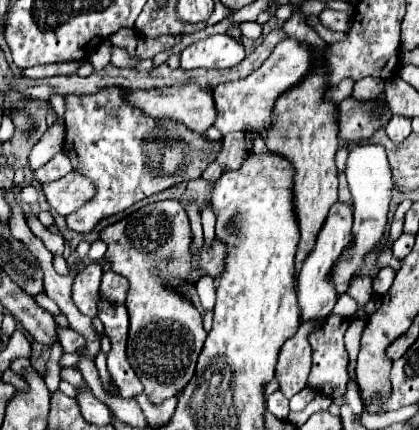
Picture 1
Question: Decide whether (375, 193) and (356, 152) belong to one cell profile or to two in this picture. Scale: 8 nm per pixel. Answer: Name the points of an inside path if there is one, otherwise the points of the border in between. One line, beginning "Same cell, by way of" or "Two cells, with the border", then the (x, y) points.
Same cell, by way of (364, 174)

